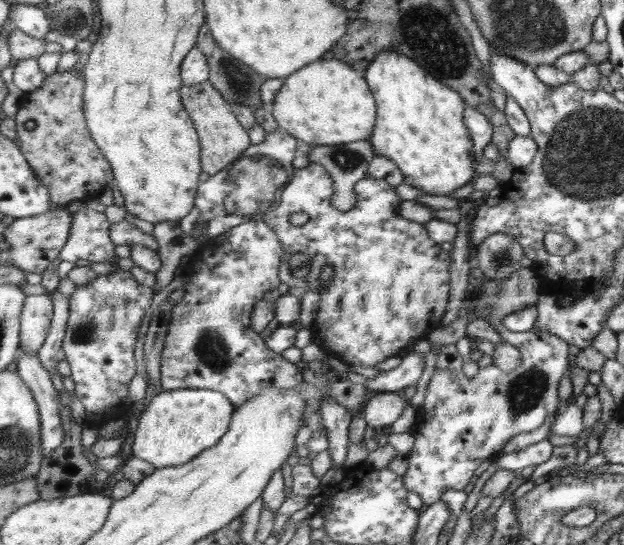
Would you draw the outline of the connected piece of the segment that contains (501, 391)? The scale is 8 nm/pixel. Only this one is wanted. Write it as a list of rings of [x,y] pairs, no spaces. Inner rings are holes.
[[[494,317],[486,320],[496,327],[495,331],[505,343],[520,350],[521,364],[512,371],[504,371],[492,364],[480,368],[472,378],[466,377],[462,370],[450,372],[441,368],[434,369],[426,387],[424,404],[412,426],[414,446],[410,454],[406,455],[408,469],[403,475],[407,490],[418,493],[427,506],[438,502],[448,489],[463,490],[470,483],[478,465],[501,454],[504,445],[515,435],[538,429],[558,407],[558,383],[568,369],[568,343],[558,336],[540,334],[531,329],[528,333],[509,331],[502,325],[501,320]]]

